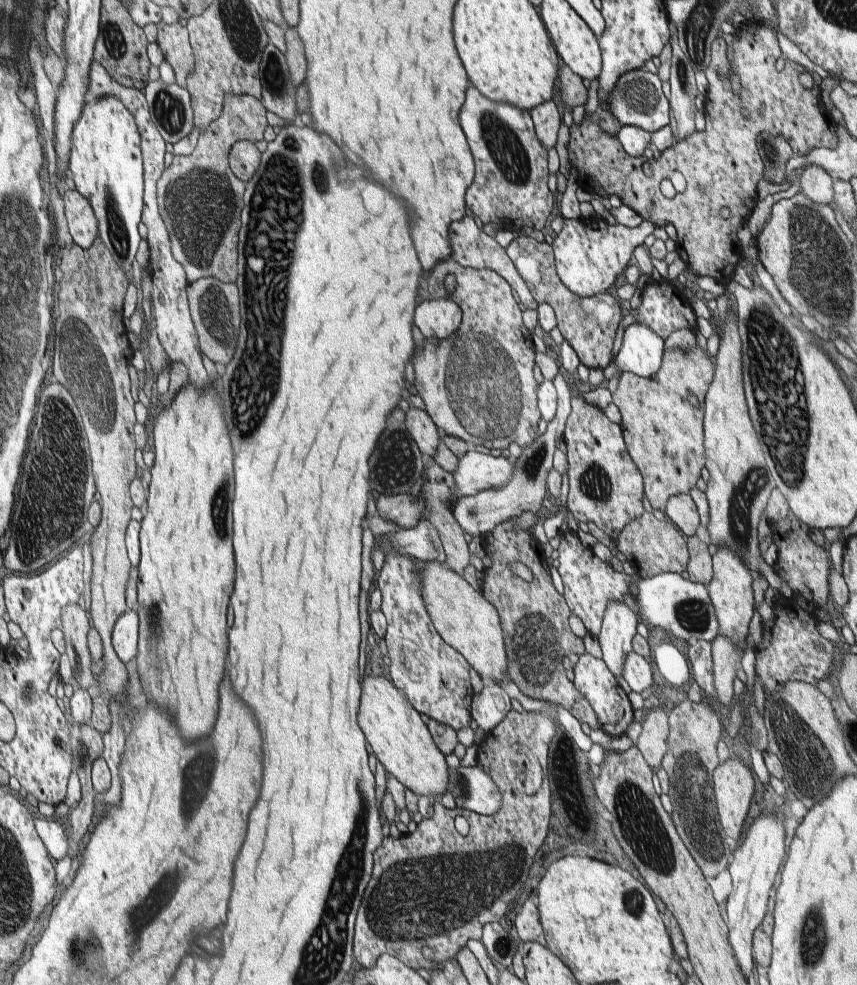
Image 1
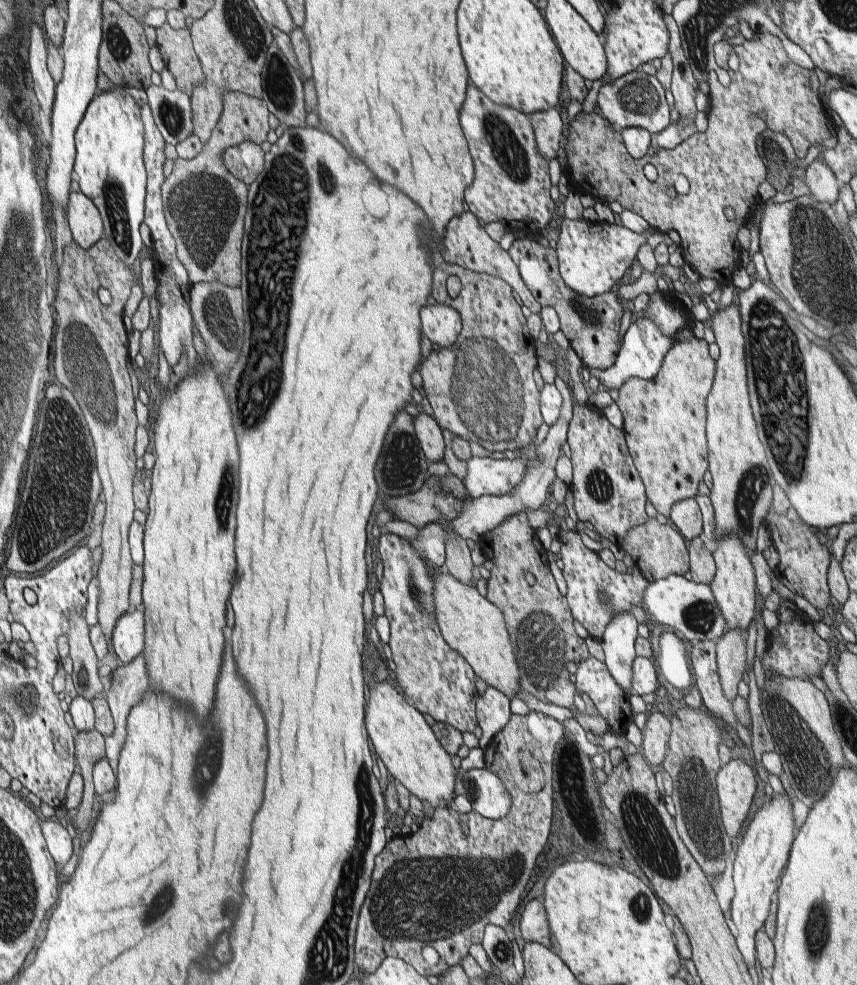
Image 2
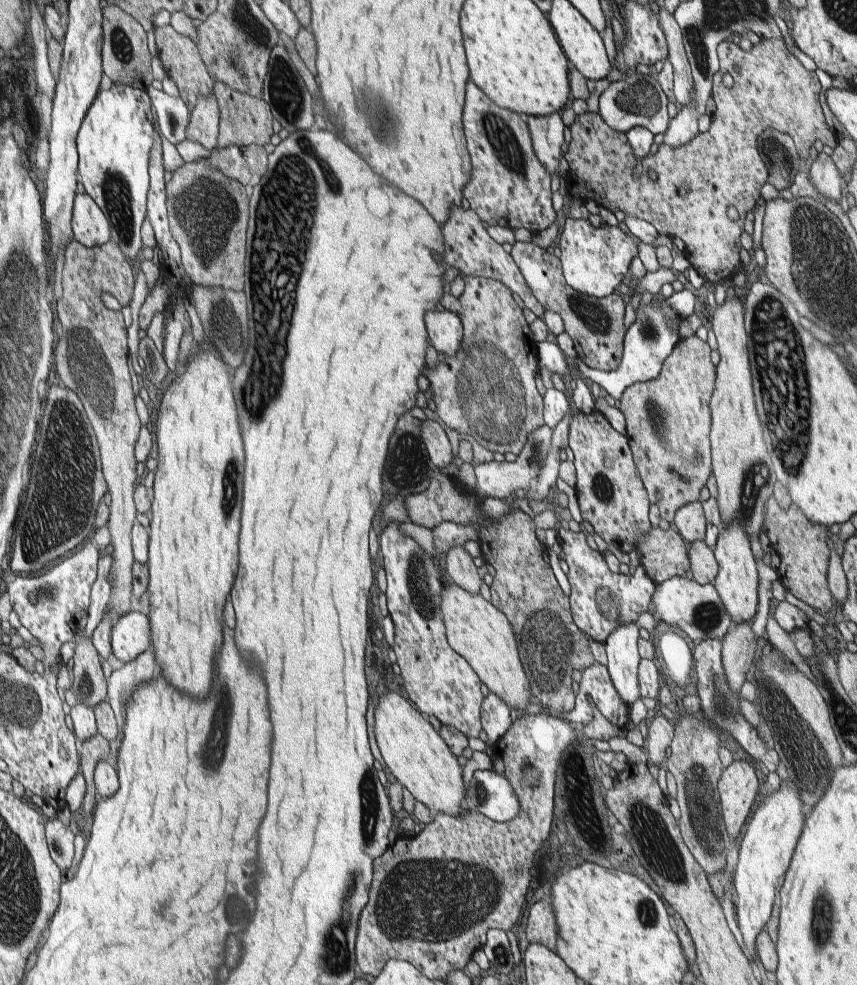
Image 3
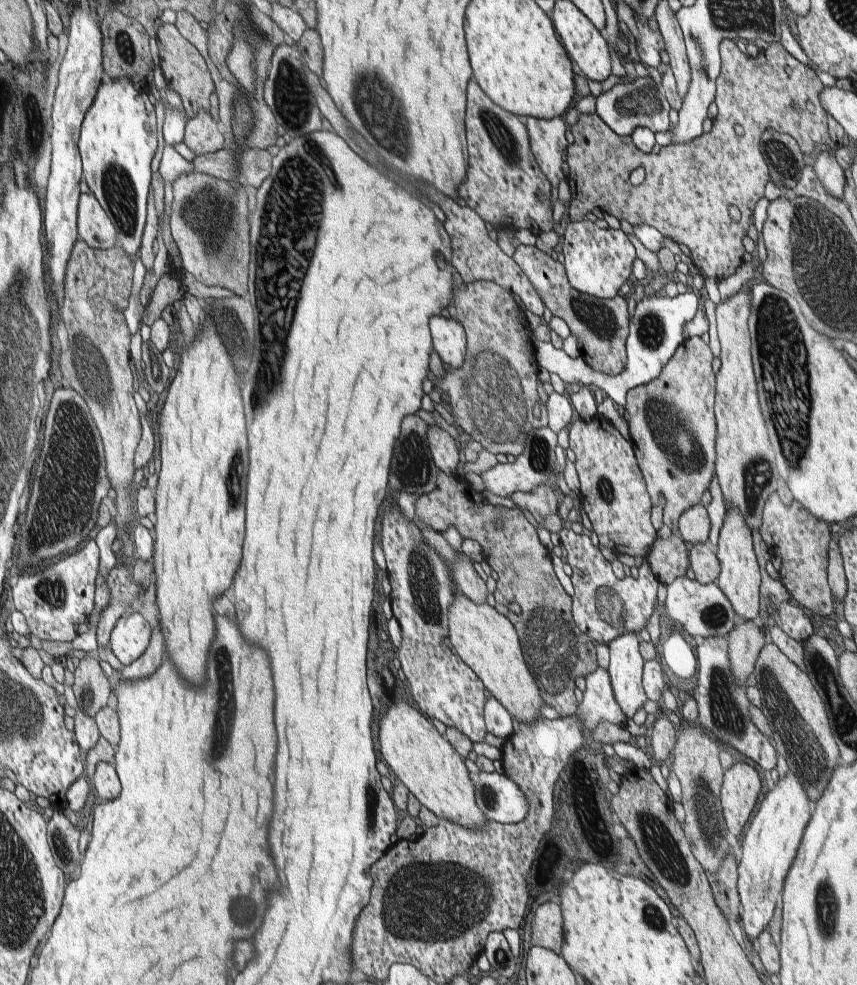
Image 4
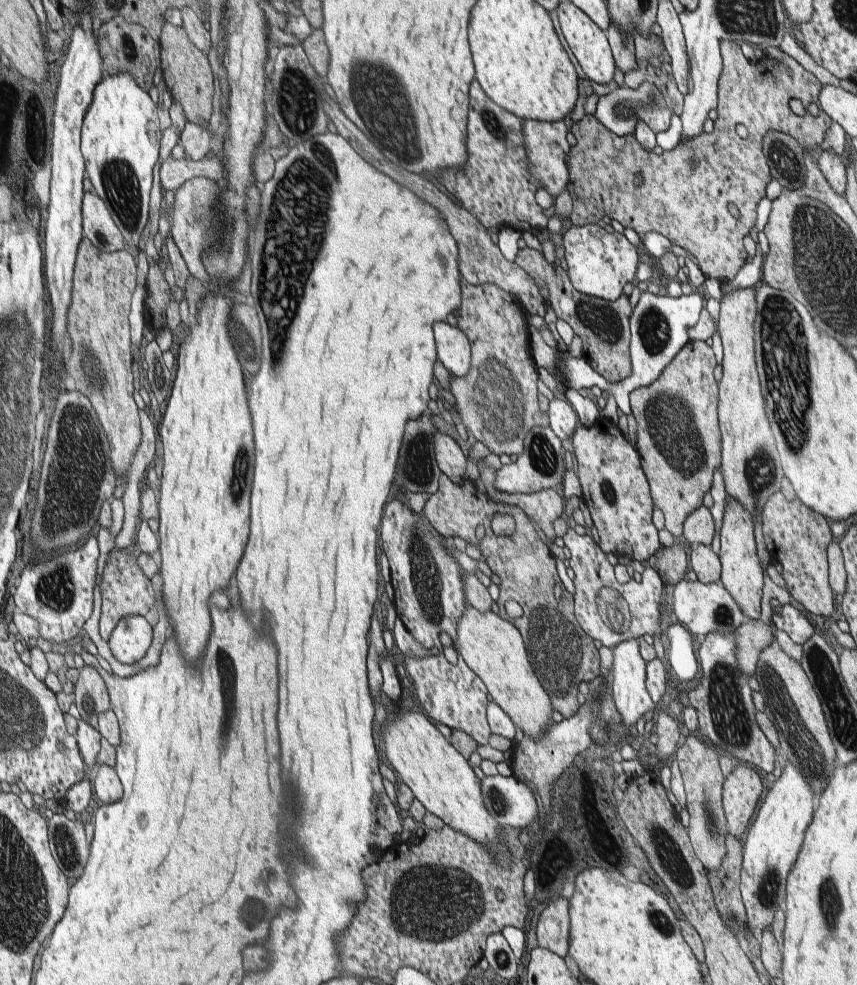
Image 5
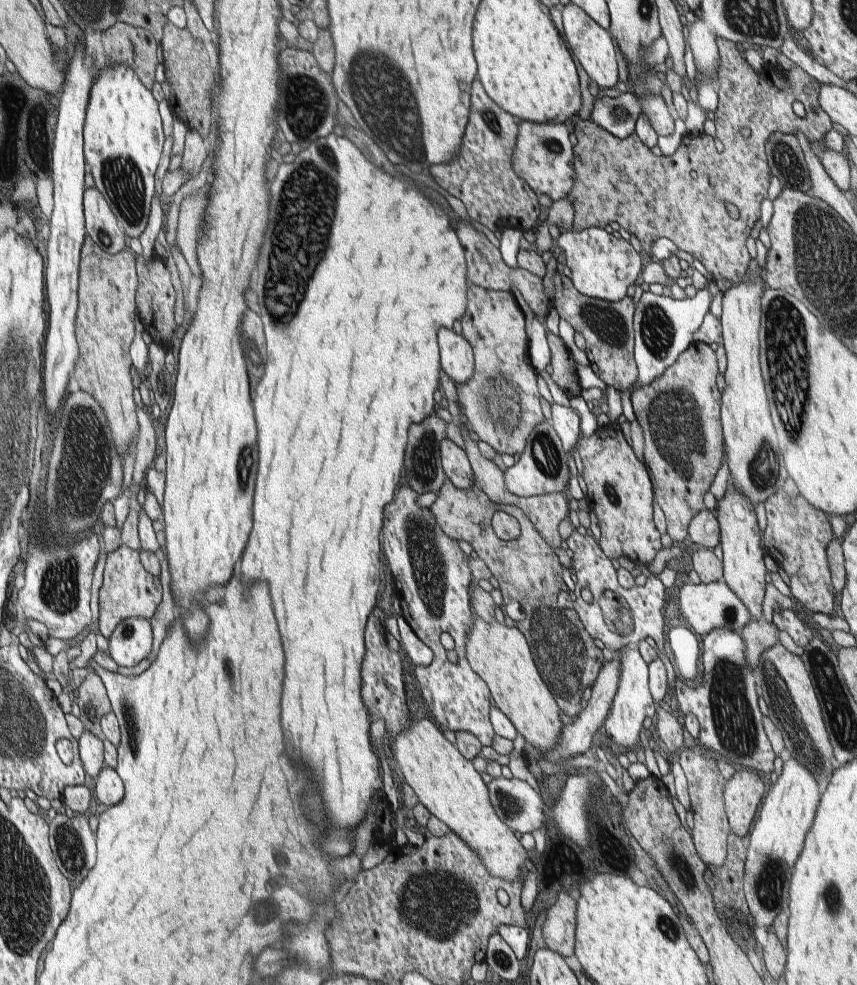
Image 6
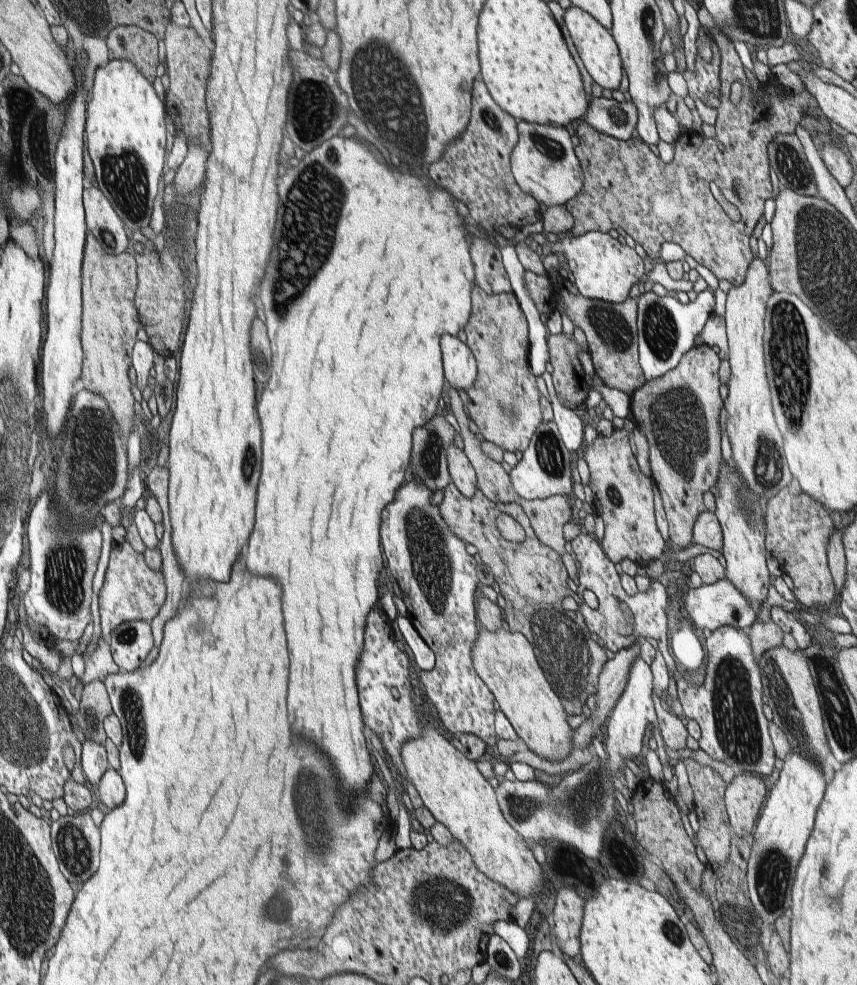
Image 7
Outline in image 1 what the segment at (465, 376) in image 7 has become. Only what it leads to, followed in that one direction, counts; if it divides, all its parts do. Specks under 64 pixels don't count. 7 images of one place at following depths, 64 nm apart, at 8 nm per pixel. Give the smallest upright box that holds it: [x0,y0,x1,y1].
[415,298,463,340]

